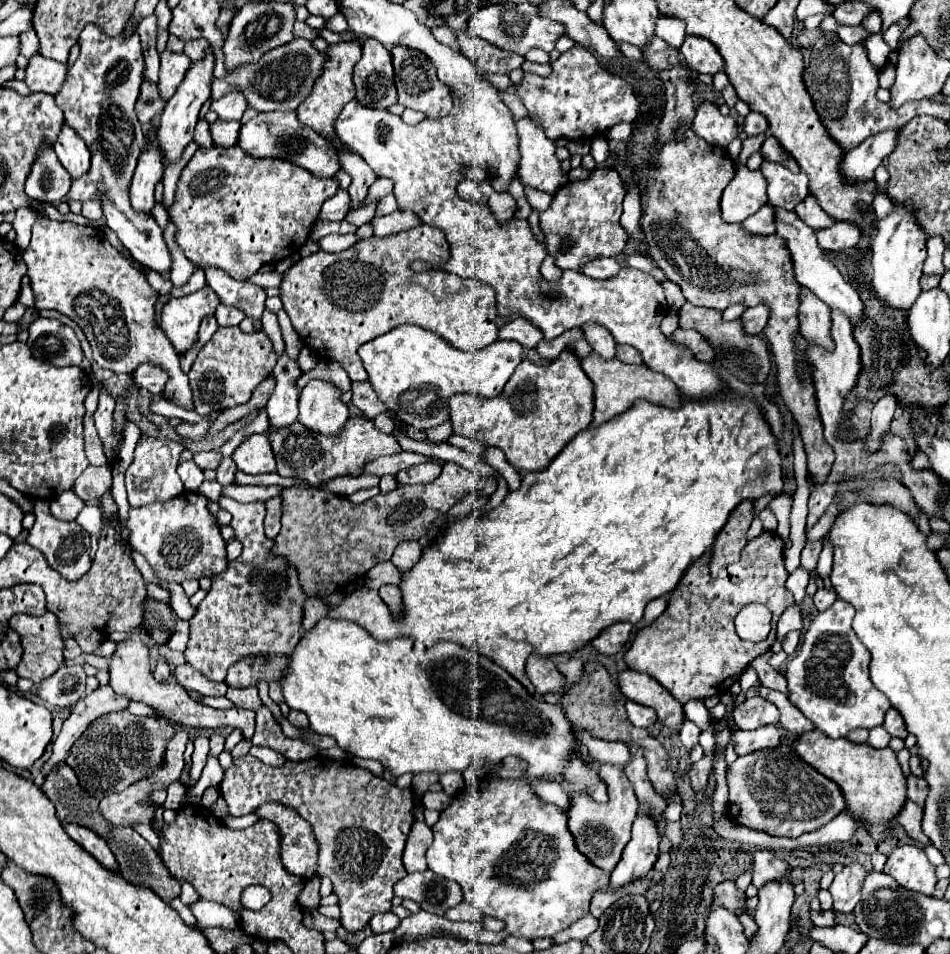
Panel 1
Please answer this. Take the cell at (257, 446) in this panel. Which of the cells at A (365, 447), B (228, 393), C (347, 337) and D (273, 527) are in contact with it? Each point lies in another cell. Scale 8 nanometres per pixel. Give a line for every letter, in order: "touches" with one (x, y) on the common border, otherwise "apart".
A: touches (272, 451)
B: apart
C: apart
D: apart

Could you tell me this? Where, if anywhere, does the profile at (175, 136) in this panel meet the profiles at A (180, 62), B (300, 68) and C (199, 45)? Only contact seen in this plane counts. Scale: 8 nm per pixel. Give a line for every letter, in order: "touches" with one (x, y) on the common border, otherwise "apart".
A: touches (180, 82)
B: touches (210, 87)
C: touches (203, 54)

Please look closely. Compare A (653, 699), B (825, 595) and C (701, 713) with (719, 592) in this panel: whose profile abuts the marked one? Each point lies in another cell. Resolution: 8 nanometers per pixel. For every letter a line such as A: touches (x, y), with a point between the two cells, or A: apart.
A: touches (657, 682)
B: apart
C: touches (693, 699)

